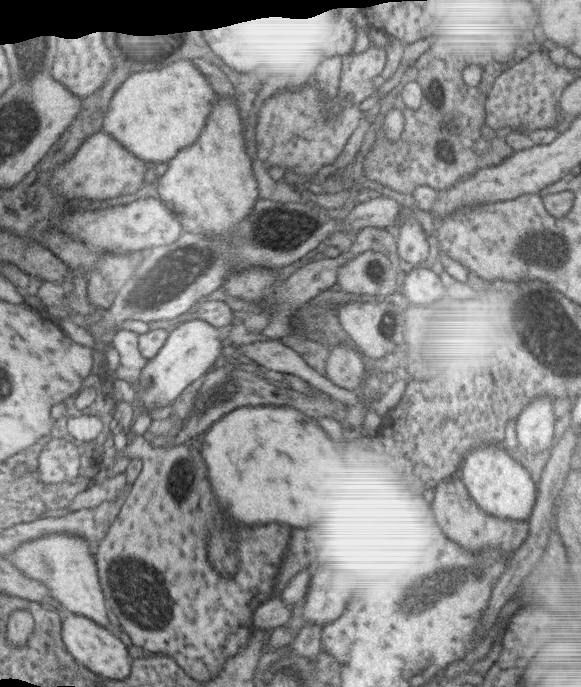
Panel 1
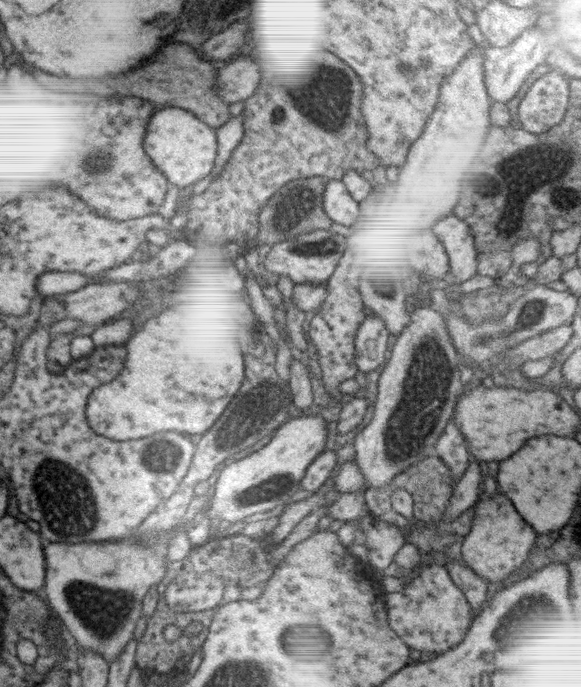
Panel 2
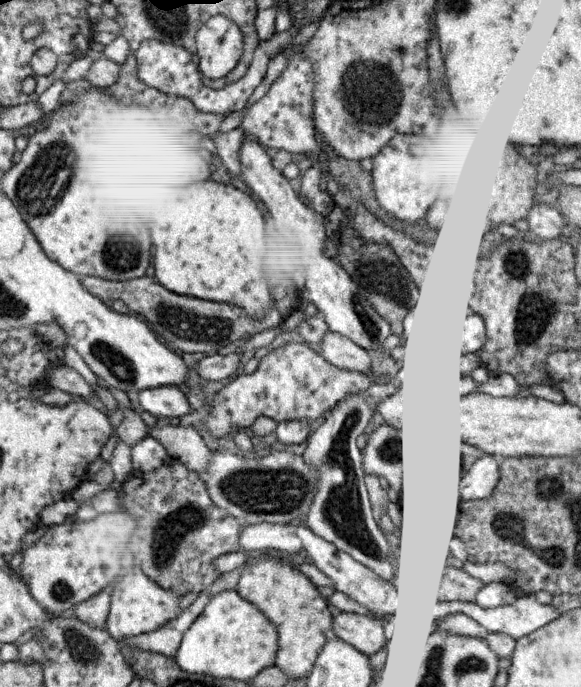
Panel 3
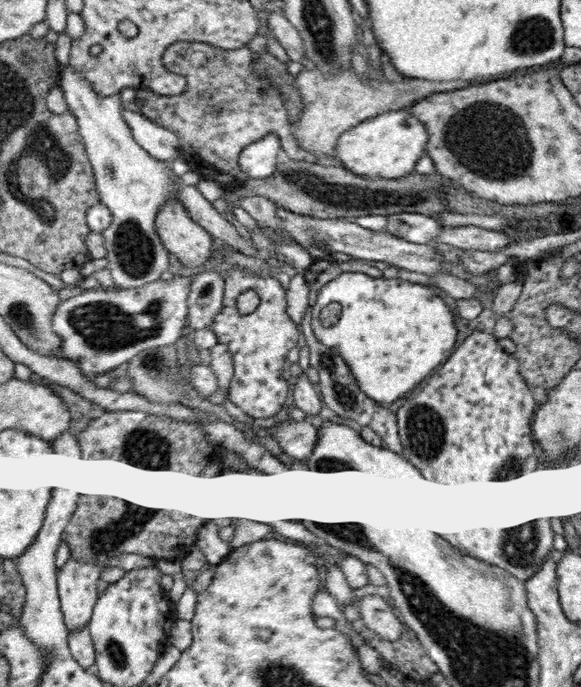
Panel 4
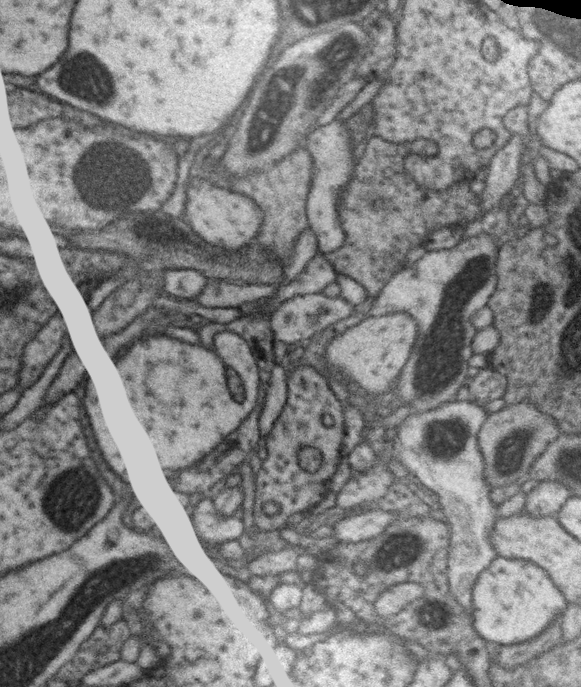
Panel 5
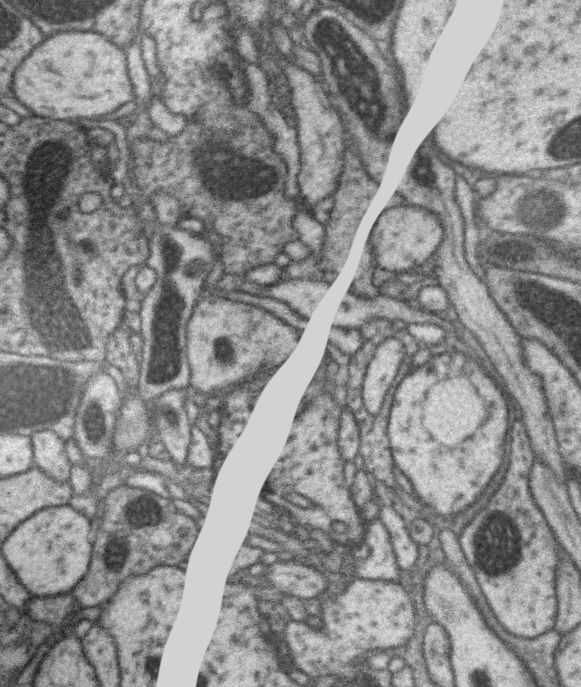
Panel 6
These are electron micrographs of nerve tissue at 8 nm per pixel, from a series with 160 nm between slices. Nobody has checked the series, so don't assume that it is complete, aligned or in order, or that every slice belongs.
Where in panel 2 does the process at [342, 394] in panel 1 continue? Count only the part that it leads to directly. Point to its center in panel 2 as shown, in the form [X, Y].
[299, 386]

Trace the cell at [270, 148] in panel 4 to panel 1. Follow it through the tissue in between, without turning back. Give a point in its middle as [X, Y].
[423, 286]

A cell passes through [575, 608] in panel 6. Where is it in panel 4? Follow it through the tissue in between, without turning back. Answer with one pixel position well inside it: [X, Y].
[562, 647]

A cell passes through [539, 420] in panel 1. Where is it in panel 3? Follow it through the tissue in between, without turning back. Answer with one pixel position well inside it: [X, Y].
[545, 221]

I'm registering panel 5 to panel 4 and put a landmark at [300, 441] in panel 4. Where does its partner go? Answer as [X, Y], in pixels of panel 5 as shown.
[239, 524]

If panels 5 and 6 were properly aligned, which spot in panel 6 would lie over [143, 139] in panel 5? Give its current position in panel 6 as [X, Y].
[525, 170]

